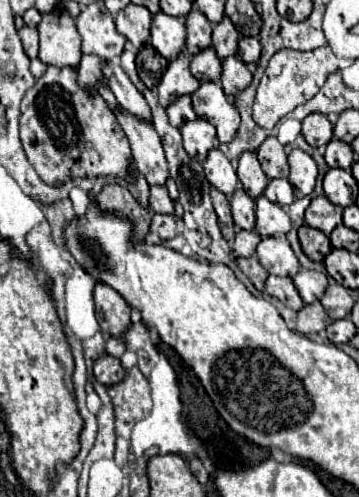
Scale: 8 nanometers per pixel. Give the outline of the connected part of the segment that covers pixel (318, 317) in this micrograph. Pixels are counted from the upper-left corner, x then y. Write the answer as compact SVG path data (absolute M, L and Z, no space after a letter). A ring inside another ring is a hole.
M319 302L305 304L299 314L297 314L297 332L301 334L311 334L311 332L321 332L331 324L331 318L323 310Z

